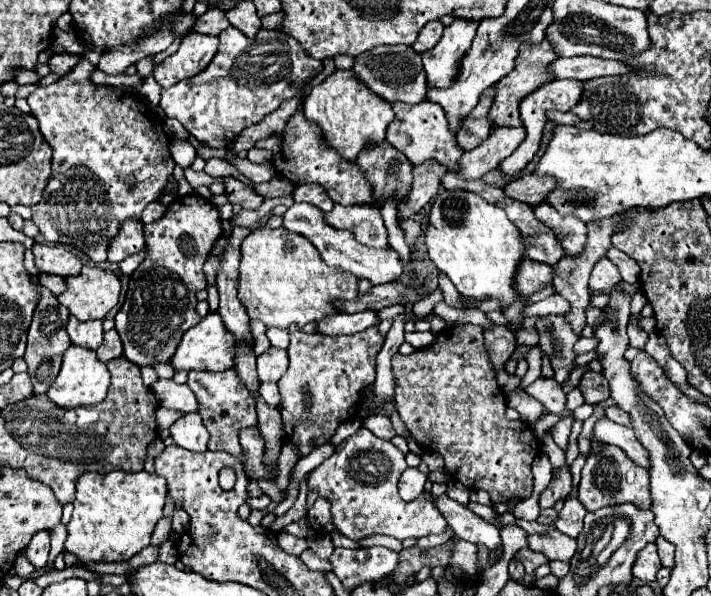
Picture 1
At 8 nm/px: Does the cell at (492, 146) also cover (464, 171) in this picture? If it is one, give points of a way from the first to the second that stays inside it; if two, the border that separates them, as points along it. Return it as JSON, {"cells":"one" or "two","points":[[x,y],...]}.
{"cells":"one","points":[[489,156]]}

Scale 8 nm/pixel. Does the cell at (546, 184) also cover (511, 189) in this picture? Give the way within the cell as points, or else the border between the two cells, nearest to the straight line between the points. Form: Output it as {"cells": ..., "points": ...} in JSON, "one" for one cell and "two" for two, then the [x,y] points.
{"cells":"one","points":[[529,192]]}

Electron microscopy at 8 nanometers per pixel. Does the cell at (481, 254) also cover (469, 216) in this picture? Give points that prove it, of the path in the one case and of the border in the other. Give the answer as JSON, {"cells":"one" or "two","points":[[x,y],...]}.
{"cells":"one","points":[[476,235]]}

